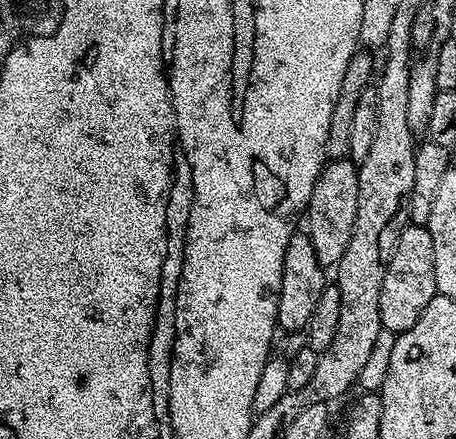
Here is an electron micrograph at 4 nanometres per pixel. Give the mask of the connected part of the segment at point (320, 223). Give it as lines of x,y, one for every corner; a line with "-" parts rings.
349,158
323,164
322,173
316,178
316,186
304,209
304,232
309,236
312,248
316,250
316,258
323,266
336,266
340,258
344,258
344,250
348,250
348,238
352,238
359,202
358,165

